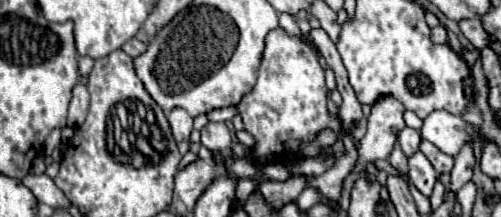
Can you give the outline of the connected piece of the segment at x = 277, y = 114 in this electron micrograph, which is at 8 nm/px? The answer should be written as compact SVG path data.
M283 29L269 33L265 43L257 83L237 105L243 115L245 131L257 139L255 153L259 165L267 163L267 155L275 155L275 161L283 159L283 155L293 157L297 147L303 141L309 141L323 127L341 131L339 119L331 117L327 111L325 73L307 43L303 43L299 35L289 35Z

